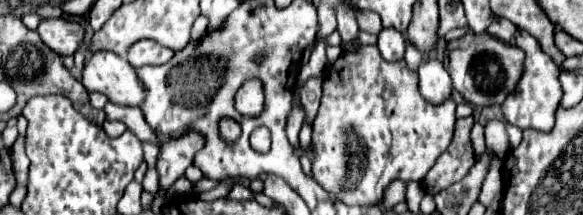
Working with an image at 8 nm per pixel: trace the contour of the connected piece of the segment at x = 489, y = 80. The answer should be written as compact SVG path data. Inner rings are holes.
M468 32L462 38L448 42L450 58L448 58L448 72L454 82L454 90L458 90L466 102L476 106L494 106L502 104L508 94L516 88L516 82L522 76L522 62L524 52L516 46L510 46L490 34L472 34Z

